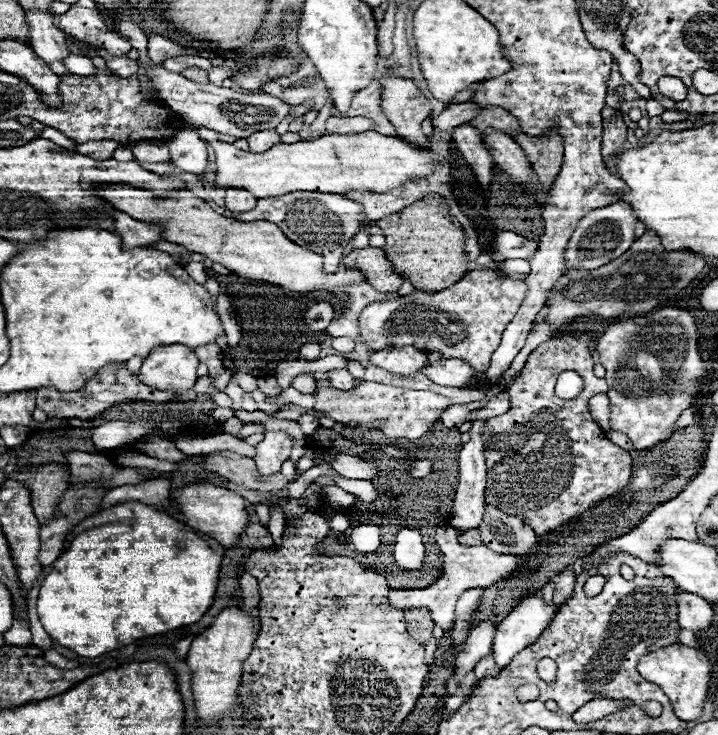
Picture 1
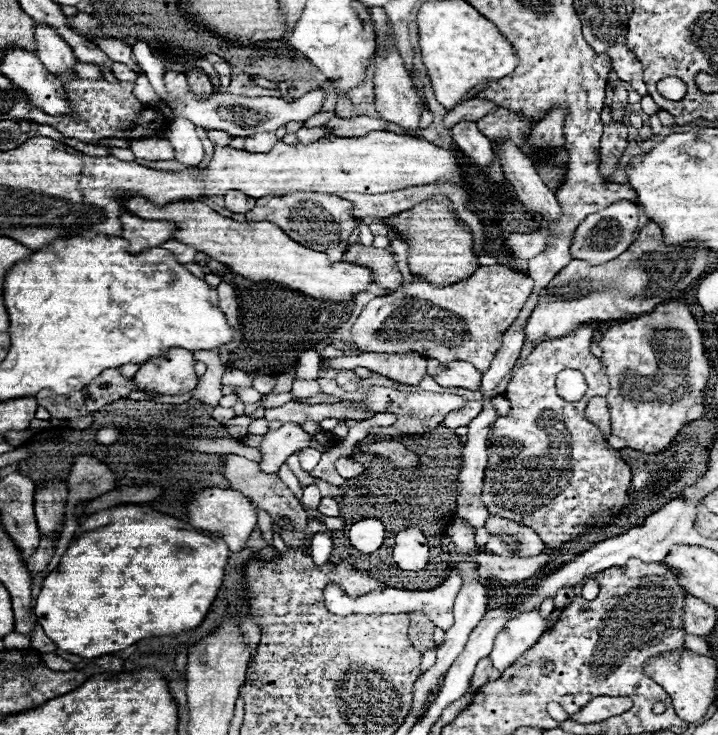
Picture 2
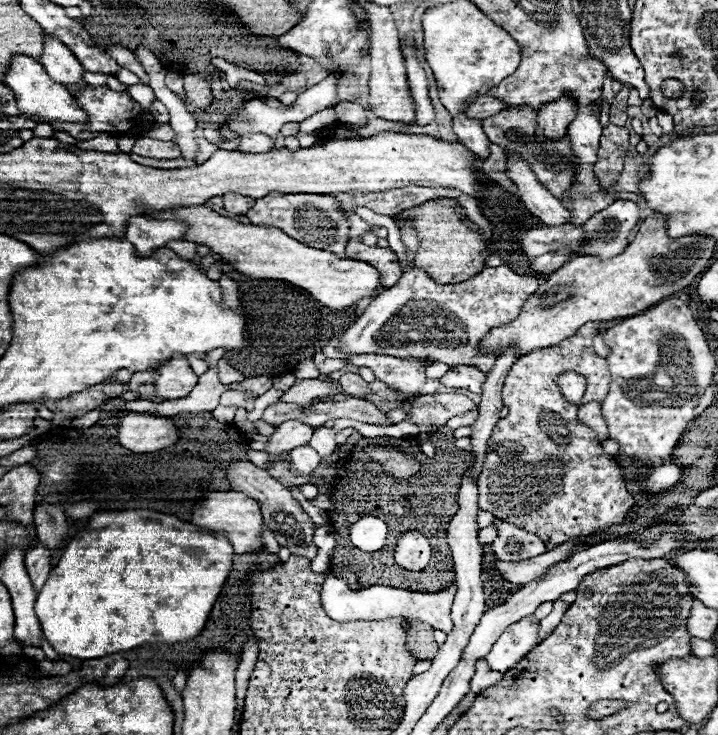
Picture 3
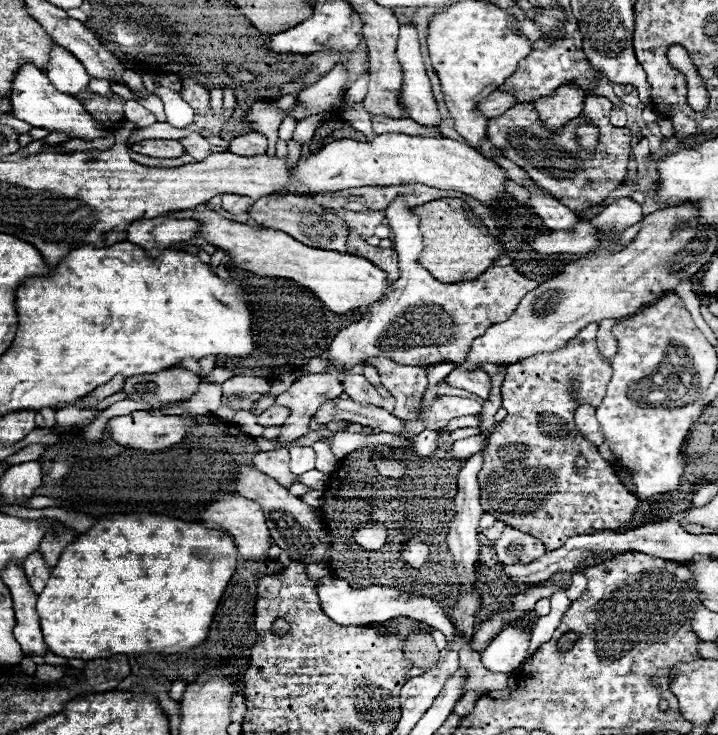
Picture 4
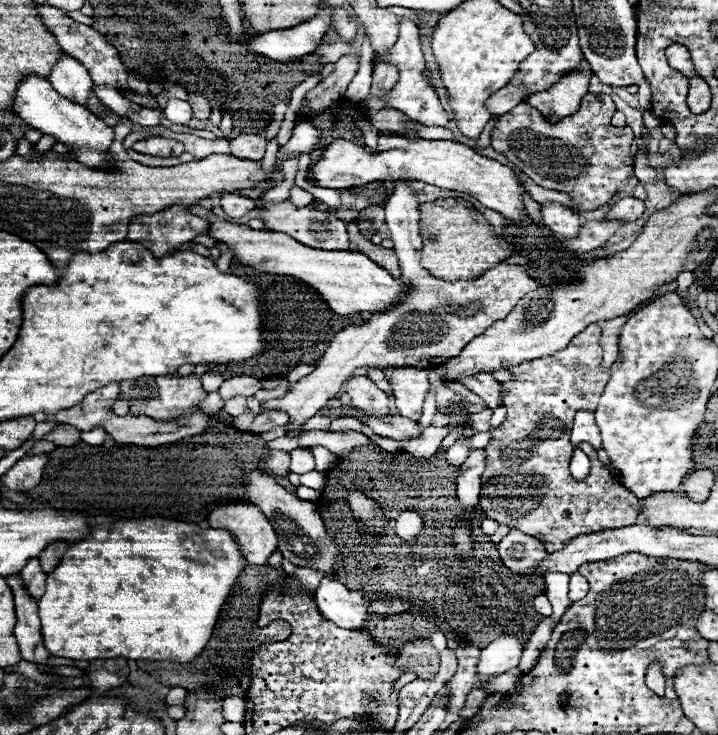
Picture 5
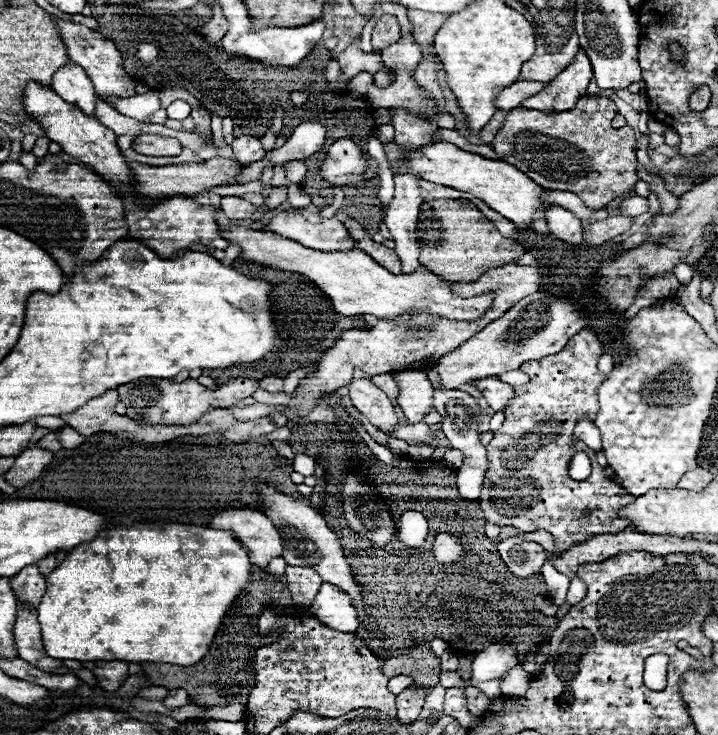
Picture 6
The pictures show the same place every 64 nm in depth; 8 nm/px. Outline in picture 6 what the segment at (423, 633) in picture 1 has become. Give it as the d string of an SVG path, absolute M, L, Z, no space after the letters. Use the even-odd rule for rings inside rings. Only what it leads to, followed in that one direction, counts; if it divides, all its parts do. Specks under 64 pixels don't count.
M428 644L412 646L412 648L406 648L402 656L384 658L384 674L388 678L392 678L396 674L408 674L416 682L434 686L434 684L438 684L440 664Z

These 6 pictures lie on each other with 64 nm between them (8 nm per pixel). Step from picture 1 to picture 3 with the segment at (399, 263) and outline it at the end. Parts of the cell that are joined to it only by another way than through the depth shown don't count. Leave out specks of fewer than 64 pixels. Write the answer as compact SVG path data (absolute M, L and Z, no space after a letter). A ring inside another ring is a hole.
M436 198L428 204L420 204L401 212L397 218L414 221L413 227L418 232L420 240L414 264L418 268L424 268L424 272L428 272L432 280L440 284L456 284L476 276L484 268L484 260L488 258L486 242L480 240L480 234L468 226L464 216L460 214L460 206L456 200Z

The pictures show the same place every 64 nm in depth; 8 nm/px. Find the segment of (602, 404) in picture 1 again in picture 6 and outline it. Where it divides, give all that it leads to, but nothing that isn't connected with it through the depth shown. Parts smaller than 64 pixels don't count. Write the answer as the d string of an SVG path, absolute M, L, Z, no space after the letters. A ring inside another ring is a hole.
M582 420L580 424L576 424L572 438L574 438L574 442L576 442L576 440L582 440L582 442L584 442L588 448L592 448L594 452L602 450L600 432L598 432L598 428L594 426L592 420Z

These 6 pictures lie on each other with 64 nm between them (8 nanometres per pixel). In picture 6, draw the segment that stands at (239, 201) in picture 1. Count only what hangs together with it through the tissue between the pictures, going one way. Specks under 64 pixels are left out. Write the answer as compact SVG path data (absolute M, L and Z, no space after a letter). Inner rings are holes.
M224 196L220 208L222 208L222 212L224 212L228 218L232 218L232 220L246 218L246 216L250 216L250 214L256 210L254 204L250 204L250 202L244 200L244 198L238 198L238 196Z

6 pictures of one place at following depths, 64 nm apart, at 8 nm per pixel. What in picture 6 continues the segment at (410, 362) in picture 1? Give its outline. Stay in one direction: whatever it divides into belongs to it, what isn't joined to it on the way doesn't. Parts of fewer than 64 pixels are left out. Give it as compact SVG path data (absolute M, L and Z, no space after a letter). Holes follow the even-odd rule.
M398 370L390 372L400 388L398 406L406 420L422 422L424 414L432 408L432 384L424 370Z

